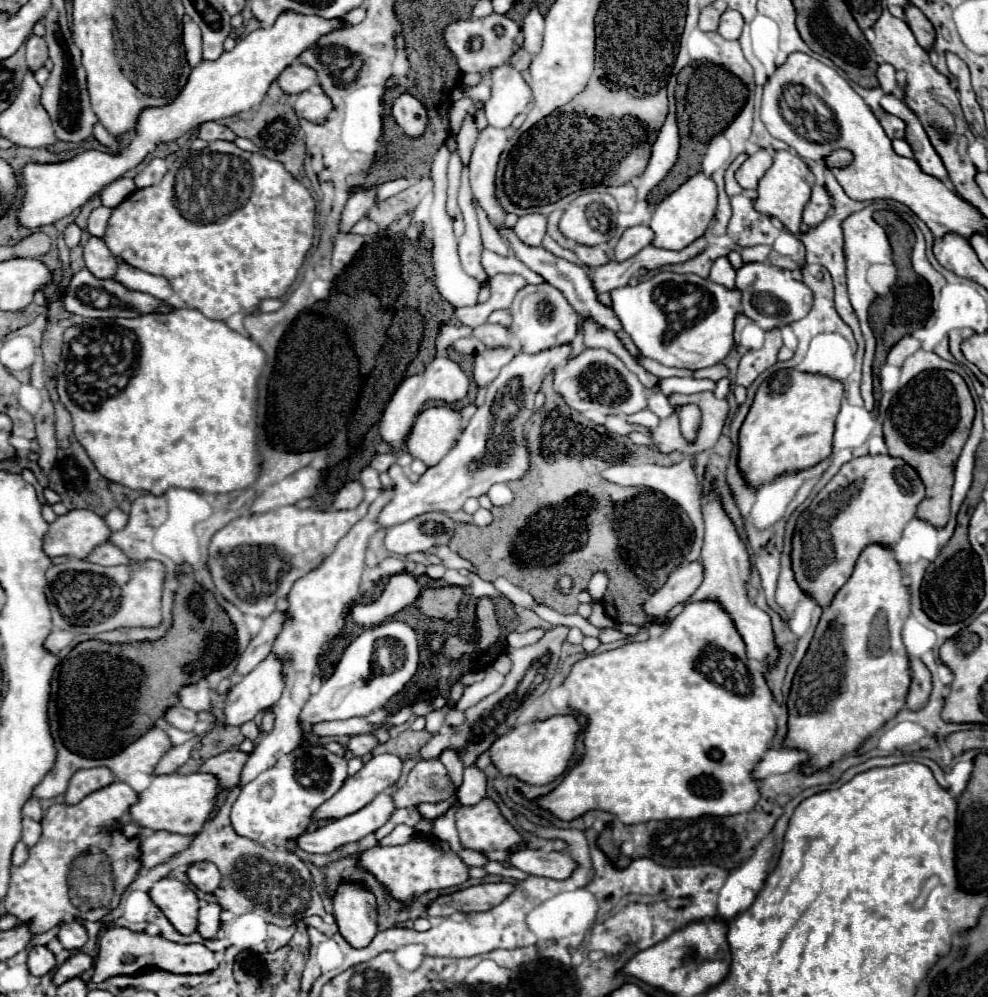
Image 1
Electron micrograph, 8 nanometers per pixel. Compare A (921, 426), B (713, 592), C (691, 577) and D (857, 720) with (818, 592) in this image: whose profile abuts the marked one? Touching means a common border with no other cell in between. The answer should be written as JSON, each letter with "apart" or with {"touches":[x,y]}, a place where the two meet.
{"A":{"touches":[916,474]},"B":"apart","C":"apart","D":{"touches":[853,569]}}

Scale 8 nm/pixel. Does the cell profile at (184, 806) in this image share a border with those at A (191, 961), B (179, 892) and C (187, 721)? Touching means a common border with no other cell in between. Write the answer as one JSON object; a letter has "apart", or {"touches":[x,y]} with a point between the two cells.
{"A":"apart","B":"apart","C":"apart"}

